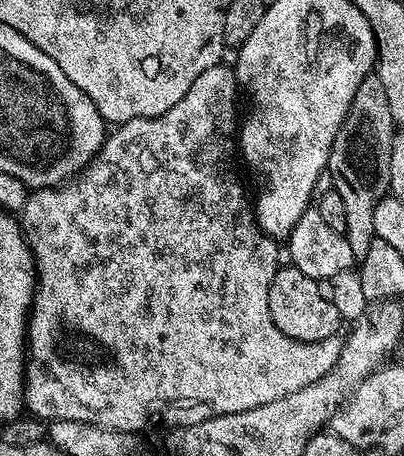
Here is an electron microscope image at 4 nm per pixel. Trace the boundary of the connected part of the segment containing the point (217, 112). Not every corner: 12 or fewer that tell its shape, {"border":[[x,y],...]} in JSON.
{"border":[[207,68],[22,204],[23,406],[142,432],[283,400],[278,243]]}

